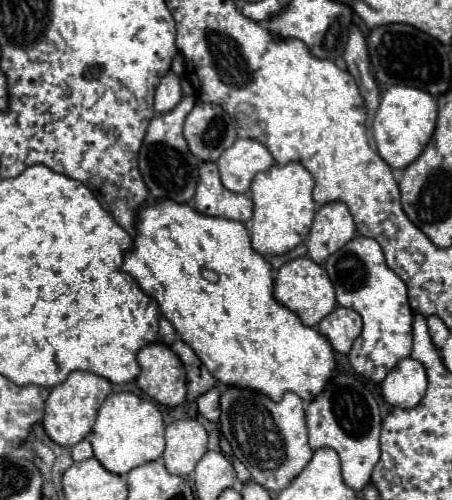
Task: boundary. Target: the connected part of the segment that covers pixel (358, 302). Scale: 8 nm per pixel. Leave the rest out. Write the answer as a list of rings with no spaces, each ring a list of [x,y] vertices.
[[[354,237],[324,263],[336,289],[336,301],[350,307],[364,319],[364,329],[348,353],[352,369],[374,383],[382,383],[392,367],[412,351],[412,309],[408,305],[404,281],[386,267],[380,245],[368,237]]]

